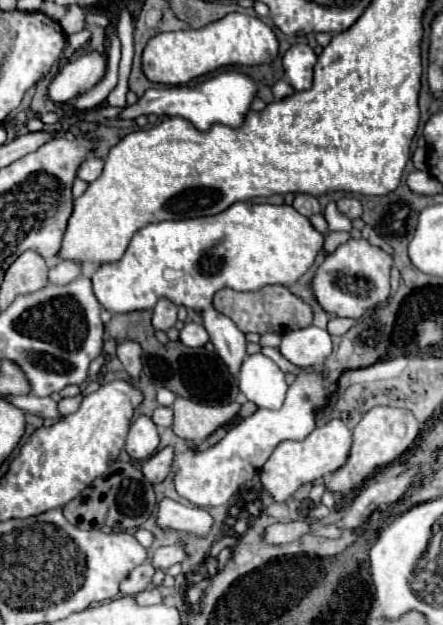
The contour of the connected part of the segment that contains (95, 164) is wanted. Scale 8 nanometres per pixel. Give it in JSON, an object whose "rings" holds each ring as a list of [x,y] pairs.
{"rings":[[[89,156],[83,164],[81,164],[81,168],[79,168],[79,172],[77,172],[77,176],[79,178],[83,178],[85,182],[93,182],[99,174],[101,174],[101,170],[103,170],[103,160],[101,158],[95,158],[95,156]]]}

